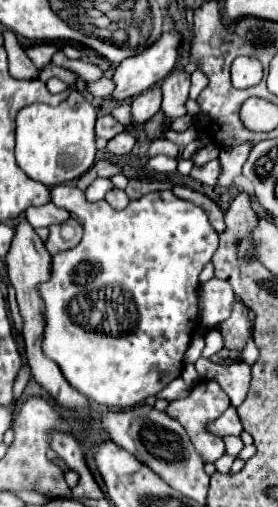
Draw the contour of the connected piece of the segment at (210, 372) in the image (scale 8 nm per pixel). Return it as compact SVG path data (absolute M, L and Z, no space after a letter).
M200 357L194 365L198 369L200 379L214 379L220 383L220 387L226 391L234 407L238 407L248 395L250 381L252 381L252 369L244 361L236 365L216 365L210 359Z

